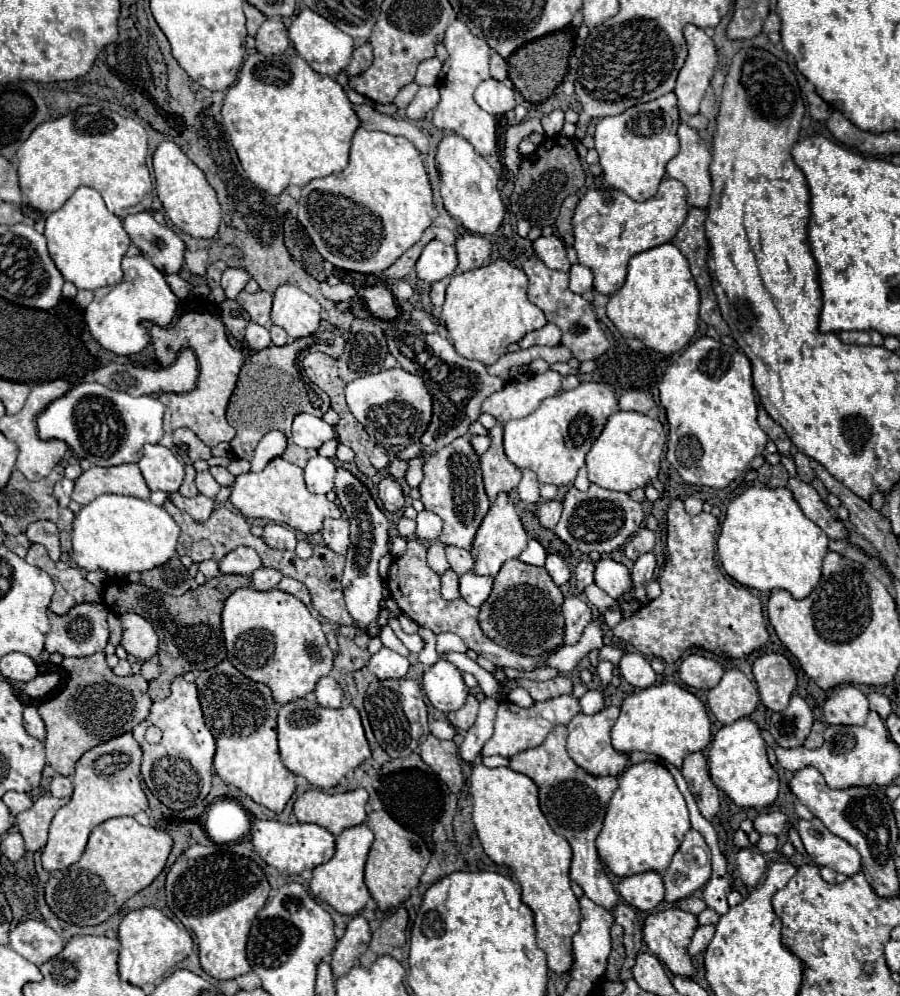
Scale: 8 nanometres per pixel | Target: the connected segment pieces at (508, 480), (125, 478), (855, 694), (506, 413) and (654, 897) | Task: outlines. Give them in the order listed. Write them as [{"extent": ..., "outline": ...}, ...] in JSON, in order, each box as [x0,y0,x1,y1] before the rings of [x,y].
[{"extent":[481,424,521,502],"outline":[[[497,424],[489,430],[489,436],[491,448],[481,454],[481,472],[487,496],[491,502],[495,502],[499,492],[511,492],[519,484],[521,470],[513,466],[503,452],[503,428]]]},{"extent":[71,464,151,506],"outline":[[[121,464],[111,468],[93,466],[75,480],[75,490],[71,494],[71,500],[85,506],[93,502],[97,496],[107,492],[135,496],[141,500],[149,500],[151,494],[137,464]]]},{"extent":[823,686,869,726],"outline":[[[841,686],[835,694],[825,702],[823,716],[831,726],[863,726],[869,714],[867,696],[857,686]]]},{"extent":[481,370,561,424],"outline":[[[547,370],[545,374],[533,374],[527,382],[507,382],[507,384],[503,386],[503,390],[499,390],[497,394],[491,394],[491,396],[483,402],[481,412],[491,414],[491,416],[497,418],[497,422],[505,424],[507,420],[529,416],[531,412],[537,410],[537,406],[539,406],[545,398],[555,396],[559,390],[561,390],[561,374],[555,372],[555,370]]]},{"extent":[617,872,663,910],"outline":[[[657,872],[627,876],[617,886],[621,898],[637,910],[653,910],[663,902],[663,880]]]}]

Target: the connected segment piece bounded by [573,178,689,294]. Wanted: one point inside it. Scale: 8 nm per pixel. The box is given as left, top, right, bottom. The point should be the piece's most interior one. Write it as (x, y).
(610, 228)

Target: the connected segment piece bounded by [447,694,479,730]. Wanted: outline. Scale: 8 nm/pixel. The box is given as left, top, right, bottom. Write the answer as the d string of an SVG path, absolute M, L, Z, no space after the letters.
M469 694L467 702L459 710L447 714L447 720L459 730L469 730L477 718L477 710L479 710L479 702L475 700L473 694Z

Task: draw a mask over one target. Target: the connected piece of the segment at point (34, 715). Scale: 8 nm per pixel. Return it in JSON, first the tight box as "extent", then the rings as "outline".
{"extent":[23,705,45,742],"outline":[[[32,705],[25,706],[23,711],[23,724],[25,724],[25,730],[33,738],[37,738],[41,742],[45,740],[45,724],[43,724],[43,720],[39,716],[37,707]]]}

